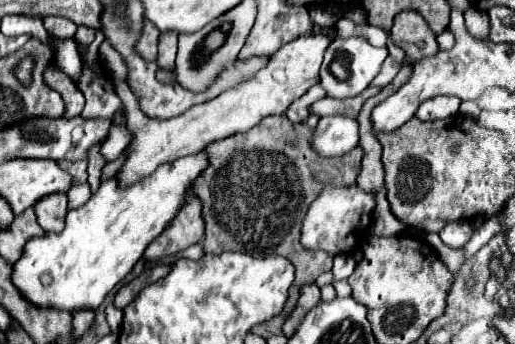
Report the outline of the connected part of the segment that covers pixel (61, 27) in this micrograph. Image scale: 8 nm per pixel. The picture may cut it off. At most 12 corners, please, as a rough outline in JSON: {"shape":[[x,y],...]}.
{"shape":[[61,16],[43,18],[49,34],[73,38],[77,26]]}

